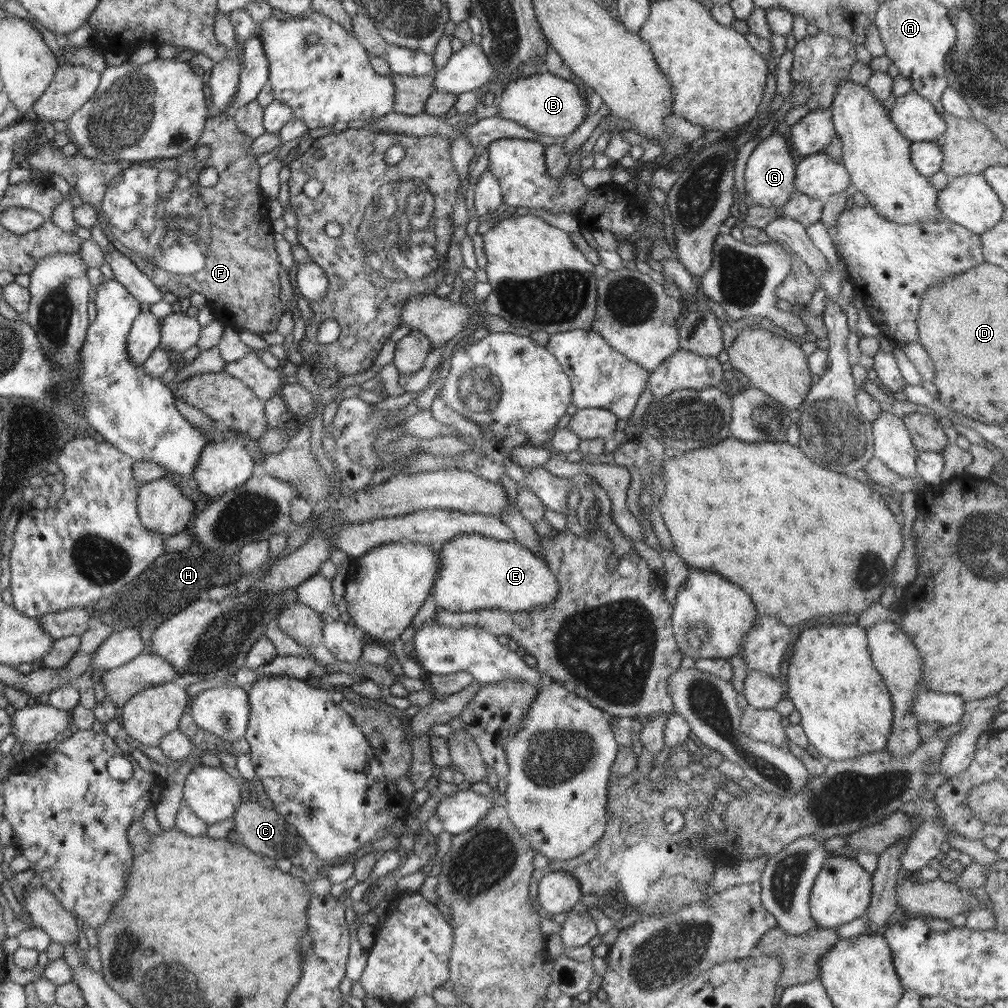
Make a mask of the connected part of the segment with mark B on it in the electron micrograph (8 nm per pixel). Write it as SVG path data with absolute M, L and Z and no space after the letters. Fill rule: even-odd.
M541 71L528 77L516 78L503 88L503 92L497 97L496 105L500 107L500 114L496 115L506 120L513 120L518 124L524 125L537 134L546 136L569 136L583 124L585 119L590 115L588 104L580 96L577 86L571 80L557 78L547 71Z

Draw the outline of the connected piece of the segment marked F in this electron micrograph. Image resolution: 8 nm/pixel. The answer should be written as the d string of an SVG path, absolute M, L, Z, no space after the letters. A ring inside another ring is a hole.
M225 112L208 118L206 126L200 135L196 148L208 147L210 156L201 162L192 160L194 150L180 156L178 165L175 158L151 159L151 166L132 166L132 163L117 161L106 163L84 157L81 154L65 156L63 150L46 141L39 143L23 159L28 161L30 168L41 170L45 176L58 174L62 176L76 191L83 202L91 204L99 212L100 228L108 240L128 260L132 261L162 293L170 292L178 297L190 297L198 293L206 297L206 305L210 307L214 320L221 322L239 332L249 330L252 334L263 336L274 332L280 316L283 314L283 304L279 299L281 283L278 279L280 263L274 247L275 231L270 220L256 216L252 210L262 210L268 198L262 194L259 187L260 168L220 168L219 166L256 166L256 159L250 156L250 145L253 139L238 130L235 120ZM216 167L219 174L218 182L212 187L203 187L198 183L198 174L202 168ZM236 198L239 204L233 209L226 208L226 200Z

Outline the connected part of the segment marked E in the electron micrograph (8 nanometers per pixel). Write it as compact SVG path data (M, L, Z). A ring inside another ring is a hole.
M480 534L456 536L440 549L440 570L431 594L441 608L450 612L500 609L529 611L551 605L559 586L544 563L518 542L496 540Z

